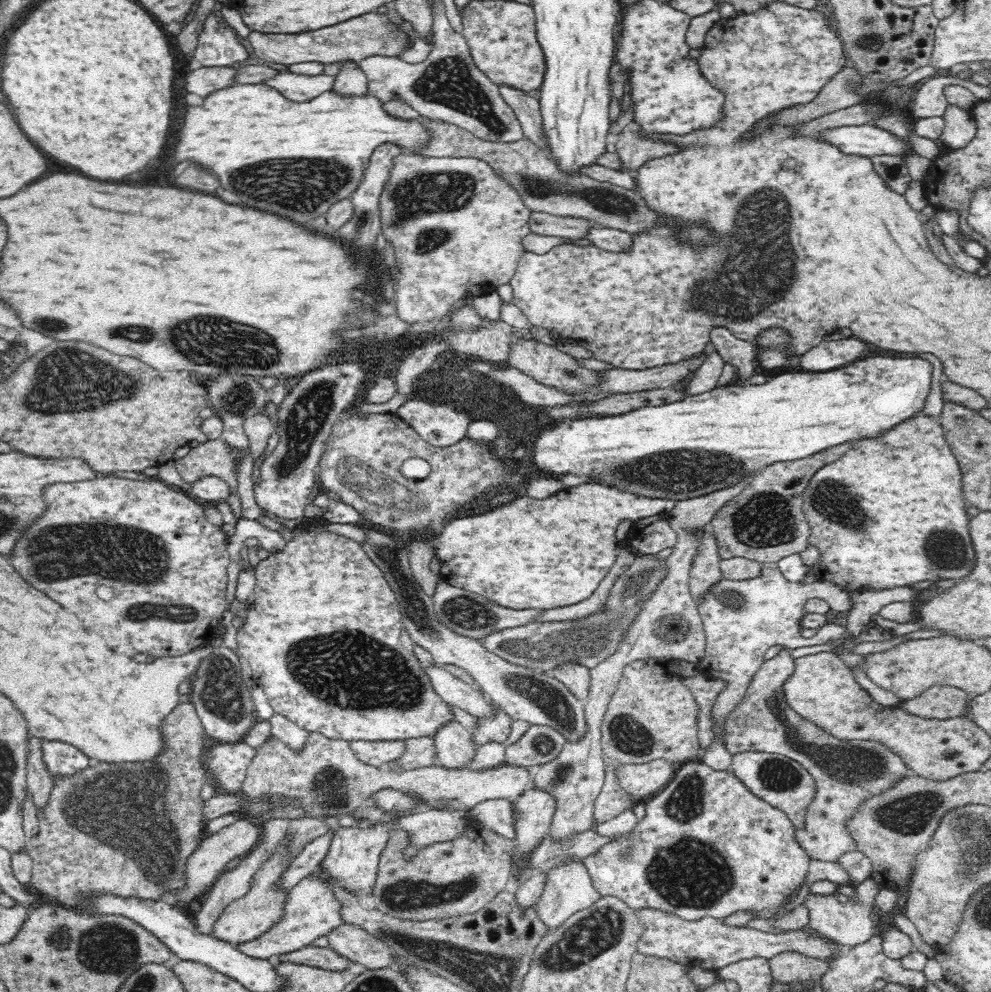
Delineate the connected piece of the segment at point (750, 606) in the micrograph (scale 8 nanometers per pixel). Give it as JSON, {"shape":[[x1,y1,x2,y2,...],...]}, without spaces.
{"shape":[[765,564,756,578,730,580,722,576,704,596,696,600,707,640,705,655,697,663,697,668,702,675,727,682,727,688,717,696,712,709,715,720,722,720,744,698,754,672,758,672,764,662,764,653,772,646,796,649,837,641,831,651,846,662,852,672,856,667,864,666,860,653,854,652,854,647,858,645,857,636,848,631,848,626,827,622,811,638,800,635,805,602,814,597,828,602,837,613,849,613,851,609,848,592,832,581,818,579,812,584,802,585,788,580,776,565]]}

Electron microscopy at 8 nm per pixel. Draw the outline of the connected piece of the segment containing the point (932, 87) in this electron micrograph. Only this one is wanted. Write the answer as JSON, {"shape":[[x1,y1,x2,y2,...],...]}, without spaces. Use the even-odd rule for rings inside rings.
{"shape":[[939,77,924,82,917,90,914,105,910,107,910,114,914,119,943,117,949,102,943,90,946,86,960,85,957,77]]}

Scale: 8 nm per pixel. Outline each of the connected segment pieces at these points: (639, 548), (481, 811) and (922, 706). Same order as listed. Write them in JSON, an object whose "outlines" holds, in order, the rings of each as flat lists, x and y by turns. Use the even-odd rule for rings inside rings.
{"outlines":[[[658,514,641,519,633,526,633,533,623,545,639,556,656,555,678,544,677,532,667,522,665,515]],[[494,799,479,802,469,810,469,816,477,818,484,827,514,839,514,801,511,799]],[[934,685,916,698,901,701,897,707,908,714,946,720,960,717,966,704,966,692,951,686]]]}

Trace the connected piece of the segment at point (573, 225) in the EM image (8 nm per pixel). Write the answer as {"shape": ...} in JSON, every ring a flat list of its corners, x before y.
{"shape":[[530,212,528,227,530,232,542,236,558,236,576,240,582,238,588,228,596,224,584,218,554,216,546,212]]}

